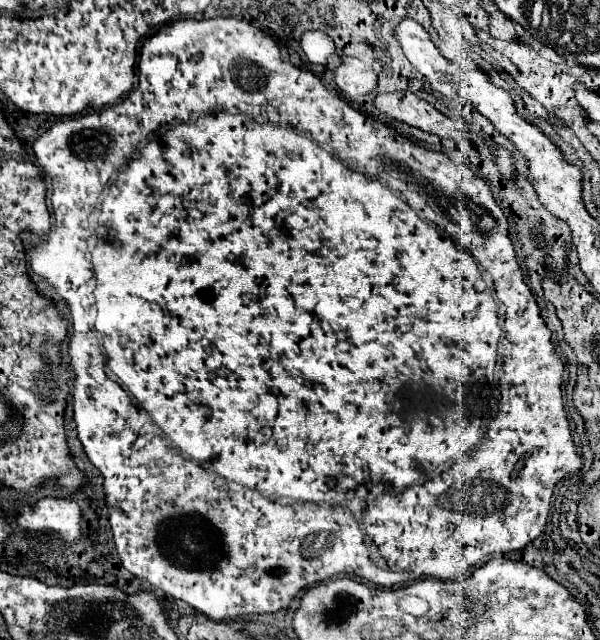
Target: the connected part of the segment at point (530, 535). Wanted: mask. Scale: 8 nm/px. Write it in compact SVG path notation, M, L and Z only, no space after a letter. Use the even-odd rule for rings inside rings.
M188 18L188 20L176 20L176 22L172 22L172 24L166 24L166 26L162 26L162 28L160 28L160 30L158 30L158 32L156 32L156 34L154 34L154 36L150 36L150 37L148 37L148 38L147 38L147 39L145 39L145 41L144 41L144 42L143 42L143 45L142 45L142 47L141 47L141 50L140 50L140 56L139 56L139 59L140 59L140 60L138 60L138 71L139 71L139 85L138 85L138 88L136 88L136 90L132 90L132 92L130 92L130 94L128 94L128 98L124 98L124 100L122 100L122 102L120 102L120 104L114 104L114 106L108 106L108 108L102 108L102 110L100 110L100 112L92 112L92 114L88 114L88 116L82 116L82 118L74 118L74 120L70 120L70 118L68 118L68 120L62 120L62 122L58 122L58 124L54 124L54 126L52 126L52 128L50 128L50 130L48 130L48 132L46 132L46 134L42 134L42 136L40 136L40 138L38 138L38 140L36 140L36 144L34 144L34 154L36 154L36 158L38 158L38 166L40 166L40 168L42 168L42 170L44 170L44 174L46 174L46 176L50 176L50 178L54 178L54 180L56 180L56 190L54 190L54 192L52 192L52 210L54 210L54 218L56 218L56 226L54 226L54 228L52 228L52 232L50 232L50 234L48 234L48 242L46 242L46 244L44 244L44 246L40 246L40 248L34 248L34 250L32 250L32 252L30 252L30 266L32 266L32 272L34 272L34 274L38 274L38 276L42 276L42 278L46 278L46 280L48 280L48 284L52 284L52 290L54 290L54 294L56 294L56 298L60 298L60 300L66 300L66 304L68 304L68 312L70 312L70 318L72 318L72 328L74 328L74 334L72 334L72 340L70 340L70 358L72 358L72 372L74 372L74 374L76 374L76 378L74 378L74 422L76 422L76 428L78 428L78 438L80 438L80 442L82 442L82 446L84 446L84 452L86 452L86 456L88 456L88 460L90 460L90 462L92 462L92 464L94 464L94 466L96 466L96 468L98 468L98 470L100 470L100 472L102 472L102 476L104 476L104 490L106 490L106 504L108 504L108 510L110 510L110 524L112 524L112 534L114 534L114 542L116 542L116 550L118 550L118 556L120 556L120 560L122 560L122 566L124 566L124 568L126 568L126 570L128 570L128 572L132 572L132 574L134 574L134 576L136 576L136 578L140 578L140 580L148 580L148 582L150 582L150 584L152 584L152 586L154 586L154 588L160 588L160 590L162 590L162 592L166 592L166 594L170 594L170 596L172 596L172 598L178 598L178 600L184 600L184 602L188 602L188 604L190 604L190 606L192 606L192 608L196 608L196 610L198 610L198 612L202 612L202 614L204 614L204 616L208 616L208 618L212 618L212 620L232 620L232 618L238 618L238 616L242 616L242 614L264 614L264 612L278 612L278 610L282 610L282 608L286 608L286 606L288 606L288 604L290 604L290 602L292 602L292 598L294 598L294 596L296 596L296 594L298 594L298 592L300 592L300 590L302 590L302 588L306 588L306 586L312 586L312 584L316 584L316 582L322 582L322 580L328 580L328 578L332 578L332 576L338 576L338 574L352 574L352 576L358 576L358 578L364 578L364 580L368 580L368 582L372 582L372 584L378 584L378 586L394 586L394 584L402 584L402 582L408 582L408 580L418 580L418 578L424 578L424 576L434 576L434 578L440 578L440 580L458 580L458 578L462 578L462 576L464 576L464 574L470 574L470 572L472 572L472 570L474 570L474 568L476 568L476 566L478 566L478 564L480 564L480 562L482 562L482 560L486 560L486 558L490 558L490 556L492 556L492 554L504 554L504 552L512 552L512 550L520 550L520 548L524 548L524 546L526 546L526 544L528 544L528 542L532 542L532 540L534 540L534 538L536 538L536 536L540 536L540 532L542 532L542 530L544 530L544 526L546 526L546 518L548 518L548 514L550 514L550 500L552 500L552 490L554 490L554 486L556 486L556 482L558 482L558 480L562 480L562 478L564 478L564 476L566 476L566 474L572 474L572 472L576 472L576 470L578 470L578 468L580 468L580 466L582 466L582 460L580 460L580 458L578 458L578 454L576 454L576 446L574 446L574 442L572 442L572 434L570 434L570 428L568 428L568 420L566 420L566 412L564 412L564 402L562 402L562 390L560 390L560 384L562 384L562 374L564 374L564 364L562 364L562 362L560 362L560 358L558 358L558 356L556 356L556 352L554 352L554 346L552 346L552 342L550 342L550 330L548 330L548 328L546 328L546 324L544 324L544 320L542 320L542 318L540 318L540 308L538 308L538 304L536 304L536 300L534 300L534 296L532 296L532 292L530 292L530 288L528 288L528 284L526 284L526 282L524 282L524 274L522 274L522 268L520 268L520 264L518 264L518 260L516 260L516 252L514 252L514 248L512 248L512 242L510 242L510 238L508 238L508 218L506 218L506 216L504 216L504 214L502 214L502 210L500 210L500 208L498 208L498 204L496 204L496 202L494 202L494 198L492 198L492 192L490 192L490 189L489 189L489 187L488 187L488 186L487 186L487 184L486 184L486 182L485 182L485 181L484 181L484 180L483 180L483 179L481 179L481 178L479 178L479 177L474 177L474 178L471 178L471 179L466 179L466 178L464 178L464 176L462 176L462 174L460 174L460 172L458 172L458 170L456 170L456 164L454 164L454 162L452 162L452 160L450 160L450 158L448 158L448 156L446 156L446 154L442 154L442 152L434 152L434 150L426 150L426 148L422 148L422 146L418 146L418 144L414 144L414 142L410 142L410 140L408 140L408 138L404 138L404 136L400 136L400 134L398 134L398 132L394 132L394 130L392 130L392 128L388 128L388 126L386 126L386 124L382 124L382 122L376 122L376 120L374 120L374 118L370 118L370 116L366 116L366 114L362 114L362 112L360 112L360 110L356 110L356 108L352 108L352 106L350 106L350 104L348 104L348 102L346 102L346 100L342 100L342 98L340 98L340 96L338 96L338 92L334 92L334 90L326 90L326 88L324 88L324 84L322 84L322 82L320 82L320 78L318 78L318 76L314 76L314 74L312 74L312 72L308 72L308 70L302 70L302 68L298 68L298 66L292 66L292 62L290 62L290 54L288 54L288 48L286 48L286 46L280 46L280 44L278 44L278 42L276 42L276 40L274 40L274 38L270 38L270 36L268 36L268 34L266 34L266 32L262 32L262 30L260 30L260 28L254 28L254 26L252 26L252 24L248 24L248 22L244 22L244 20L238 20L238 18L210 18L210 20L194 20L194 18ZM160 129L161 129L161 134L160 134L160 136L156 136L156 138L154 138L154 140L150 140L150 142L148 142L148 144L146 144L146 140L148 140L148 134L150 134L150 132L158 132L158 130L160 130ZM326 147L327 147L327 148L332 148L332 150L334 150L334 152L338 152L338 154L340 154L340 158L342 158L342 162L346 162L346 166L350 166L350 168L352 168L352 170L348 170L348 168L346 168L346 166L344 166L344 164L342 164L342 162L340 162L340 160L338 160L338 157L337 157L337 156L336 156L336 155L335 155L335 154L334 154L334 153L333 153L333 152L332 152L332 151L331 151L331 150L330 150L330 149L326 149ZM128 150L138 150L138 152L136 152L136 156L134 156L134 158L132 158L132 160L130 160L130 152L128 152ZM398 398L400 398L400 400L402 400L402 410L394 410L394 402L396 402L396 400L398 400ZM164 436L166 436L166 438L170 438L170 442L172 442L172 446L174 446L174 448L176 448L176 450L178 450L178 452L180 452L180 454L182 454L182 456L184 456L184 458L190 458L190 460L194 460L194 462L190 462L190 460L184 460L184 458L182 458L182 456L180 456L180 454L176 454L176 450L174 450L174 448L172 448L172 446L170 446L170 442L168 442L168 440L166 440L166 438L164 438ZM258 492L262 492L262 494L266 494L266 496L274 496L274 498L292 498L292 500L302 500L302 502L294 502L294 504L280 504L280 502L274 502L274 500L270 500L270 498L266 498L266 496L262 496L262 494L258 494ZM368 496L370 496L370 500L368 500L368 504L366 504L366 506L364 506L364 508L361 508L361 506L363 506L363 505L364 505L364 501L363 501L363 500L361 500L361 499L359 499L359 498L368 498ZM162 536L168 536L168 538L176 538L176 540L194 540L194 542L198 542L198 544L204 544L204 546L206 546L206 548L208 548L208 552L206 552L206 556L204 556L204 558L202 558L202 562L200 562L200 566L198 566L198 568L182 568L182 566L176 566L176 564L172 564L172 562L170 562L170 560L166 560L166 558L164 558L164 554L162 554L162 550L160 550L160 544L158 544L158 542L162 542Z

